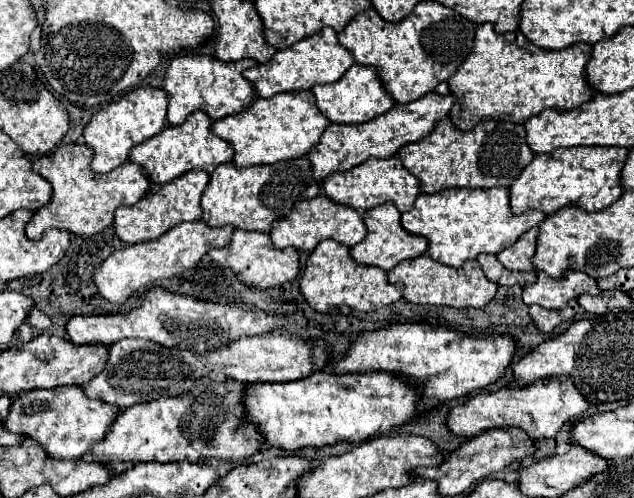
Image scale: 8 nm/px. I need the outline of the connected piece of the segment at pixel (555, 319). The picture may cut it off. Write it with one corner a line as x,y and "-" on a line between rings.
571,300
561,310
545,310
541,306
529,306
529,314
531,314
533,322
537,324
537,328
541,332
551,332
555,326
559,326
559,324
563,324
567,320
573,320
573,316
577,314
577,310
579,310
577,300

